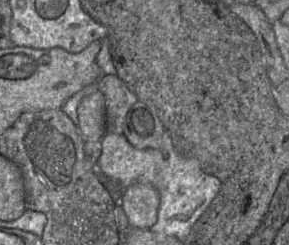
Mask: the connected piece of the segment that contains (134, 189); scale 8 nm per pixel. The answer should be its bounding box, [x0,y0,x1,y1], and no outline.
[120,183,160,229]

